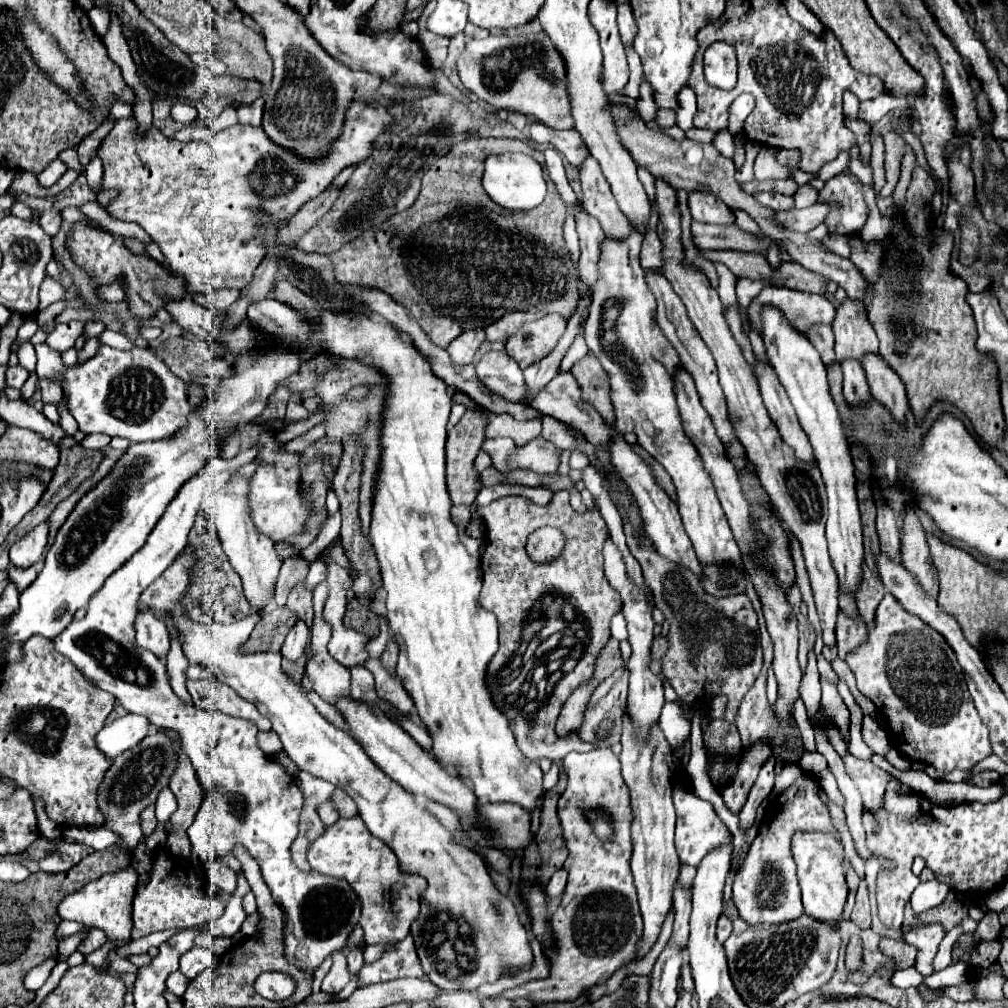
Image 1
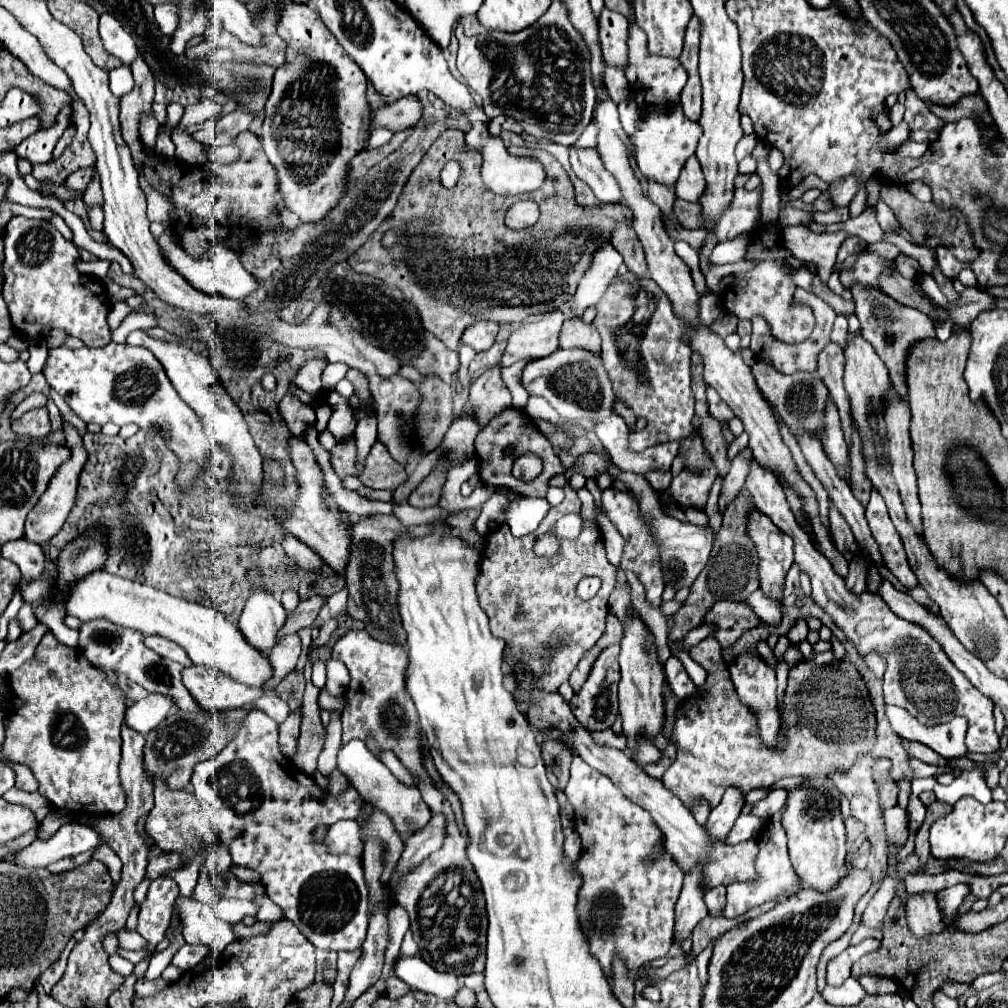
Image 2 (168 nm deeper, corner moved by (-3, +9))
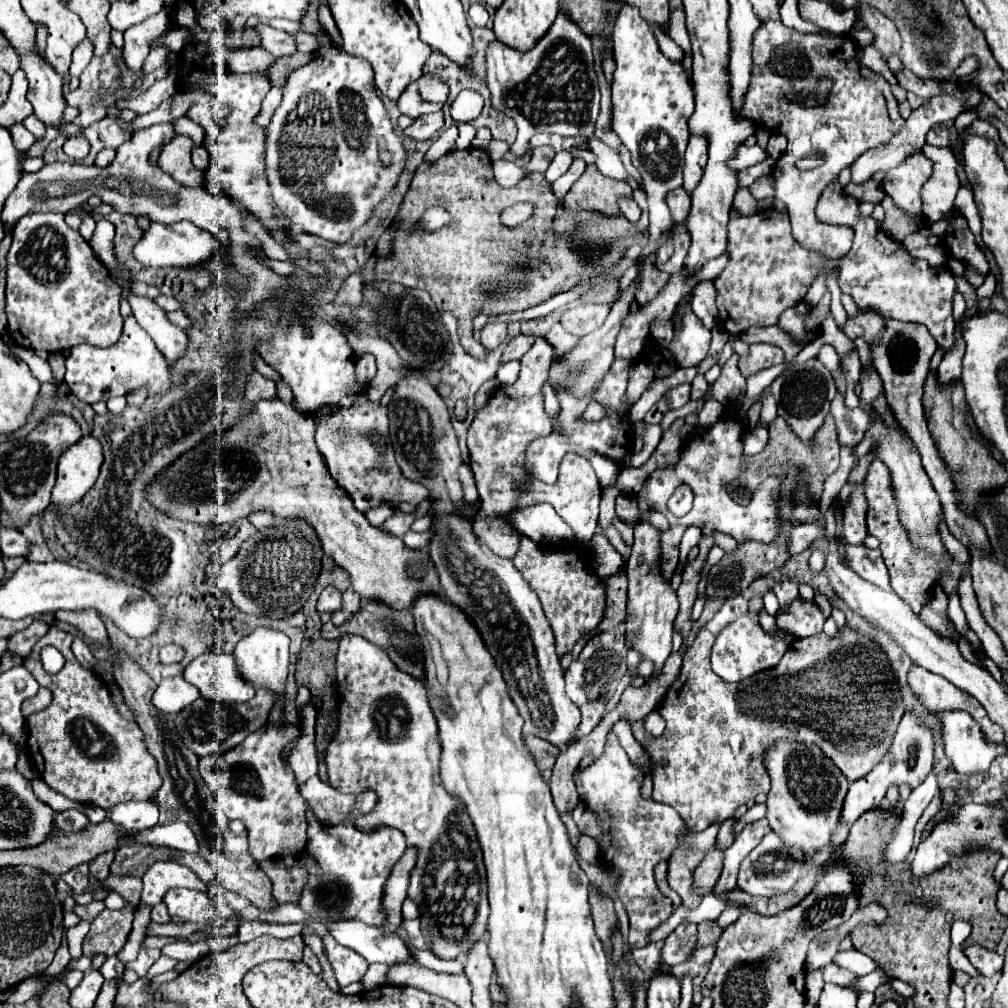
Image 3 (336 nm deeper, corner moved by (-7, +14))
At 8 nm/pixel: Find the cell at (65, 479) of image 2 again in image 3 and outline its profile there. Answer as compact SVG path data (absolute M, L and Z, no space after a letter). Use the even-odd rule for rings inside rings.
M82 436L58 462L58 480L52 490L52 504L64 506L80 500L96 482L102 466L102 444L94 436Z

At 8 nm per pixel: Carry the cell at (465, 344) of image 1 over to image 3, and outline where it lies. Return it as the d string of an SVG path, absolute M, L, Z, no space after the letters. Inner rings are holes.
M496 322L496 324L486 324L480 332L480 344L484 344L488 350L498 348L506 340L506 324Z

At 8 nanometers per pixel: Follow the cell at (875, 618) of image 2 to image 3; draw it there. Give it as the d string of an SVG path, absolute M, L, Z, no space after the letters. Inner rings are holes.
M912 666L908 674L908 682L912 690L920 696L924 706L932 710L966 710L984 728L984 734L990 740L996 742L1004 740L1004 730L988 718L982 704L978 700L972 700L972 696L964 694L964 690L956 688L942 676L936 676L920 666Z

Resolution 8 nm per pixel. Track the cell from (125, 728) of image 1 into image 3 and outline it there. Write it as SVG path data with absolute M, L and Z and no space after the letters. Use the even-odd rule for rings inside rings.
M170 676L158 684L152 700L156 708L160 708L160 712L178 714L182 708L190 706L198 696L200 692L196 686L186 682L182 676Z

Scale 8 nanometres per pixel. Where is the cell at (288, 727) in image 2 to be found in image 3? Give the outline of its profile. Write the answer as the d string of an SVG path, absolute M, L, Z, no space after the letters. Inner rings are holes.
M310 702L304 708L304 732L288 758L290 768L298 778L296 780L298 786L302 786L310 776L318 774L318 758L314 748L314 720L316 720L316 708L314 708L314 702Z

